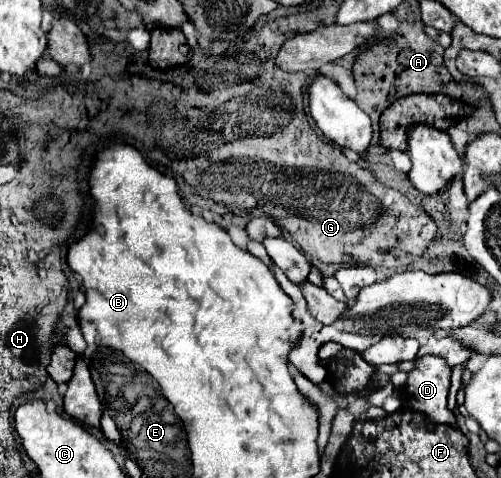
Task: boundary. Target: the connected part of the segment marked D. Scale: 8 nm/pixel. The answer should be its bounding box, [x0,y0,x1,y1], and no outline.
[404,357,456,427]

